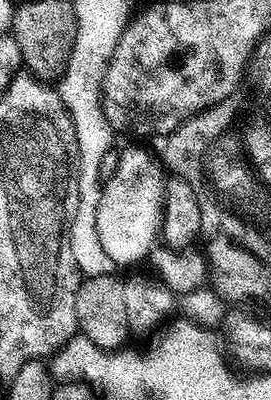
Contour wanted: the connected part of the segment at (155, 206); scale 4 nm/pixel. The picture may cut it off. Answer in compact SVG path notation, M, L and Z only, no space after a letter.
M128 147L115 160L114 175L103 184L95 226L98 239L113 266L132 265L155 246L164 220L166 173L159 161L142 147Z

